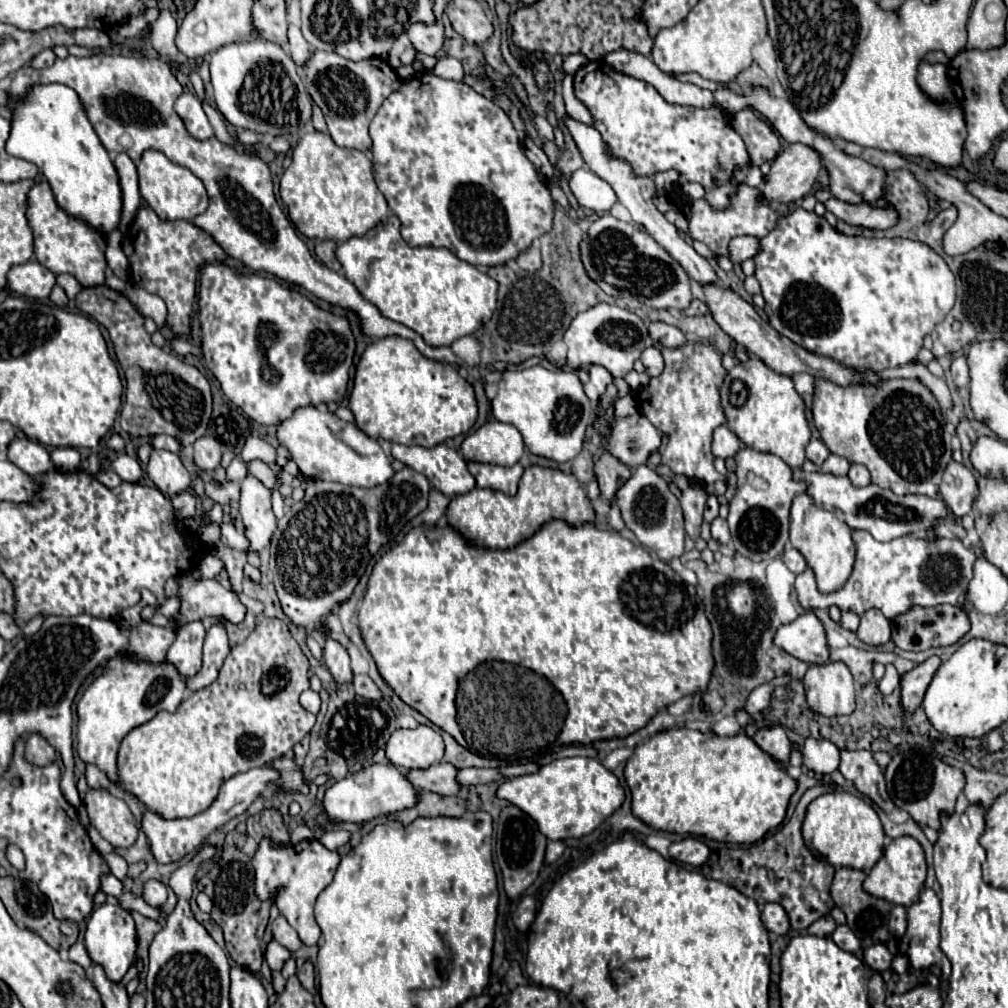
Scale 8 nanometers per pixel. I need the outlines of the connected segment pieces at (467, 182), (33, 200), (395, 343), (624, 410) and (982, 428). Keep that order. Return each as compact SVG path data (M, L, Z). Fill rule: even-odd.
M418 73L412 79L404 81L400 85L398 91L394 91L378 109L376 117L370 123L370 137L372 137L372 171L374 171L374 179L378 183L378 189L382 191L382 195L388 201L388 207L398 215L402 227L400 233L404 237L404 241L410 247L420 247L420 245L428 245L428 247L446 247L450 249L458 259L474 265L474 267L494 267L494 265L504 265L510 259L516 259L522 251L526 251L534 237L542 237L544 233L548 233L552 229L552 217L554 217L554 201L550 197L550 189L548 185L538 177L538 171L534 169L534 165L528 161L528 157L524 155L524 147L520 145L518 133L512 127L508 115L490 99L486 99L484 95L476 93L472 87L468 87L466 83L456 83L450 79L442 79L436 77L432 73Z
M48 181L34 185L32 191L28 193L28 221L34 233L34 253L40 265L44 265L56 275L58 273L74 275L82 287L104 285L106 239L102 237L100 231L96 231L88 223L66 213L56 203Z
M396 335L378 339L362 353L356 365L354 387L350 391L350 411L354 413L356 427L364 435L372 439L382 437L390 443L420 447L434 447L444 443L448 437L468 433L478 415L474 389L466 379L458 375L458 369L454 369L454 365L438 365L438 361L426 361L426 357L422 357L418 349L414 349L412 341Z
M628 394L614 403L614 409L614 419L622 418L638 412L638 403L632 394Z
M972 419L960 421L960 425L958 425L958 437L960 437L960 441L962 441L964 465L966 465L970 471L974 471L974 467L972 467L968 455L970 455L970 451L972 451L974 441L976 441L978 437L982 437L982 435L992 435L992 437L996 437L996 435L994 435L986 425L982 425L980 421L972 421Z

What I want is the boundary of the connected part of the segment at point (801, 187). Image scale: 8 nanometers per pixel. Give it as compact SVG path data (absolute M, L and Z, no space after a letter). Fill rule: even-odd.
M788 145L772 161L772 169L764 175L760 187L760 201L792 203L808 195L820 171L820 157L806 145Z

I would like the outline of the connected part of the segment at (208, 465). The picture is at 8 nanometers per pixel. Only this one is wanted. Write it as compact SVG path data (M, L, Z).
M200 437L198 441L194 441L192 445L192 453L194 453L194 463L202 469L202 471L214 471L220 465L220 445L218 441L214 441L212 437Z

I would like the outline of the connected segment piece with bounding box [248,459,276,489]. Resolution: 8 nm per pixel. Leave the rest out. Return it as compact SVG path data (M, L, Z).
M254 459L248 463L248 473L252 473L254 477L258 477L268 489L274 489L274 483L276 483L276 473L270 469L270 465L266 465L264 461L260 459Z

